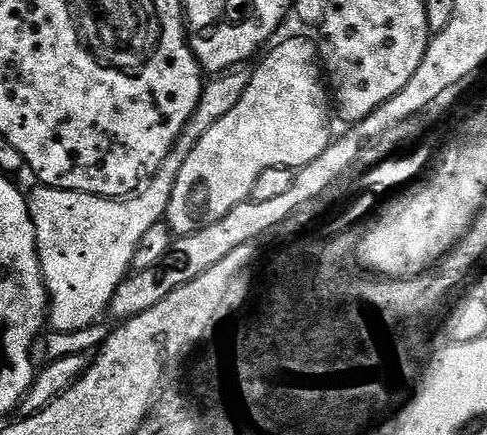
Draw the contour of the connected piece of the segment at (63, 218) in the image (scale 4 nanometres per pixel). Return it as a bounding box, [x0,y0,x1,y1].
[28,69,250,331]

